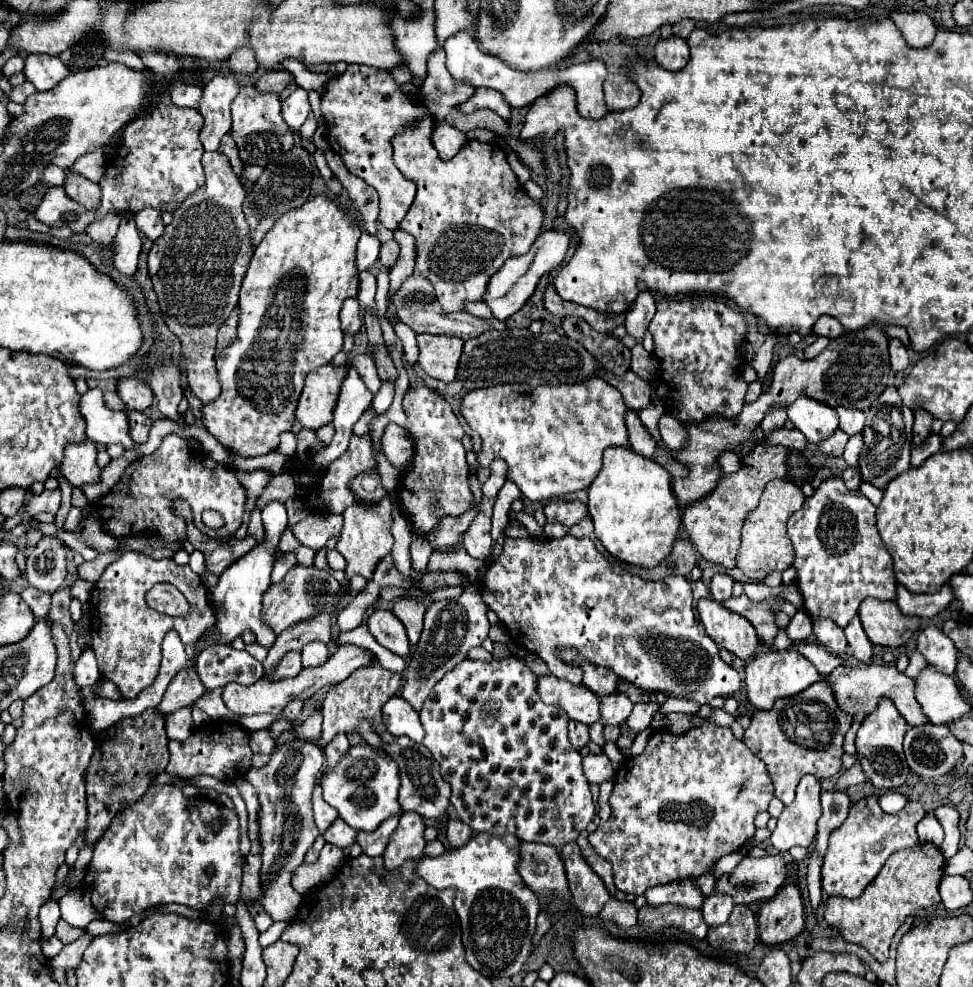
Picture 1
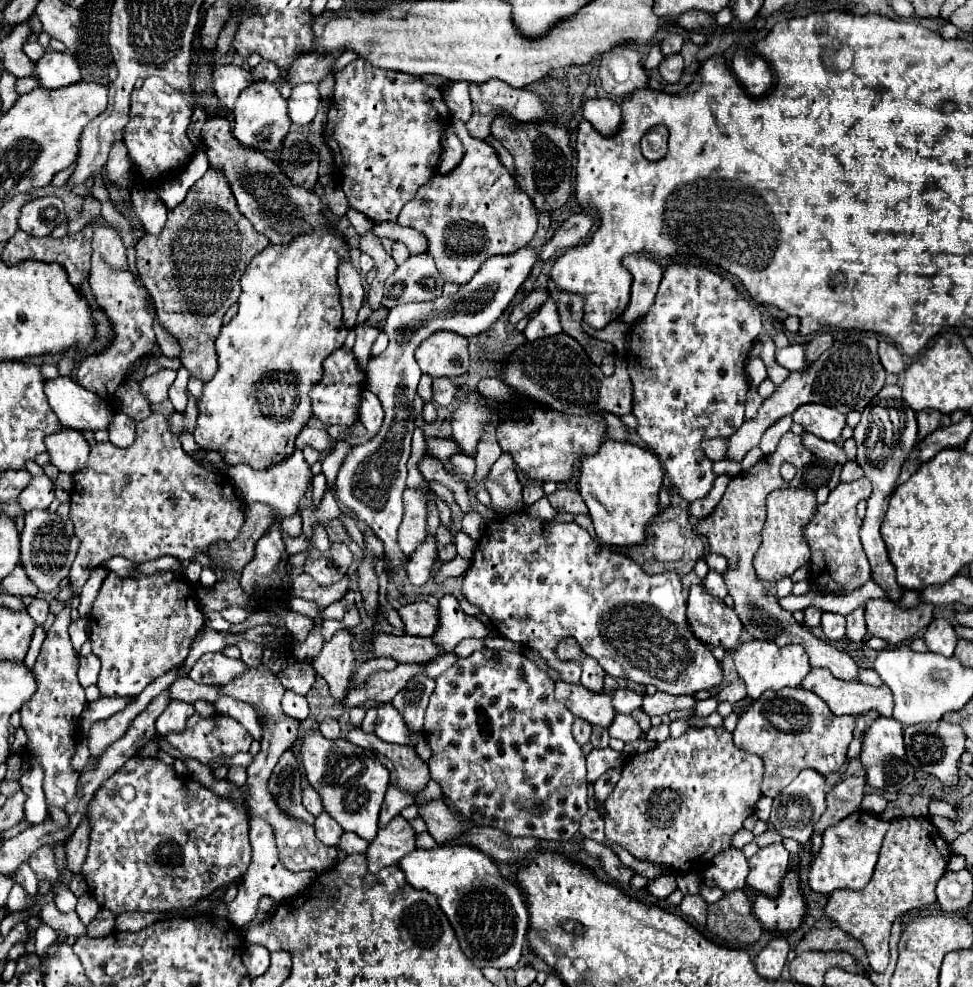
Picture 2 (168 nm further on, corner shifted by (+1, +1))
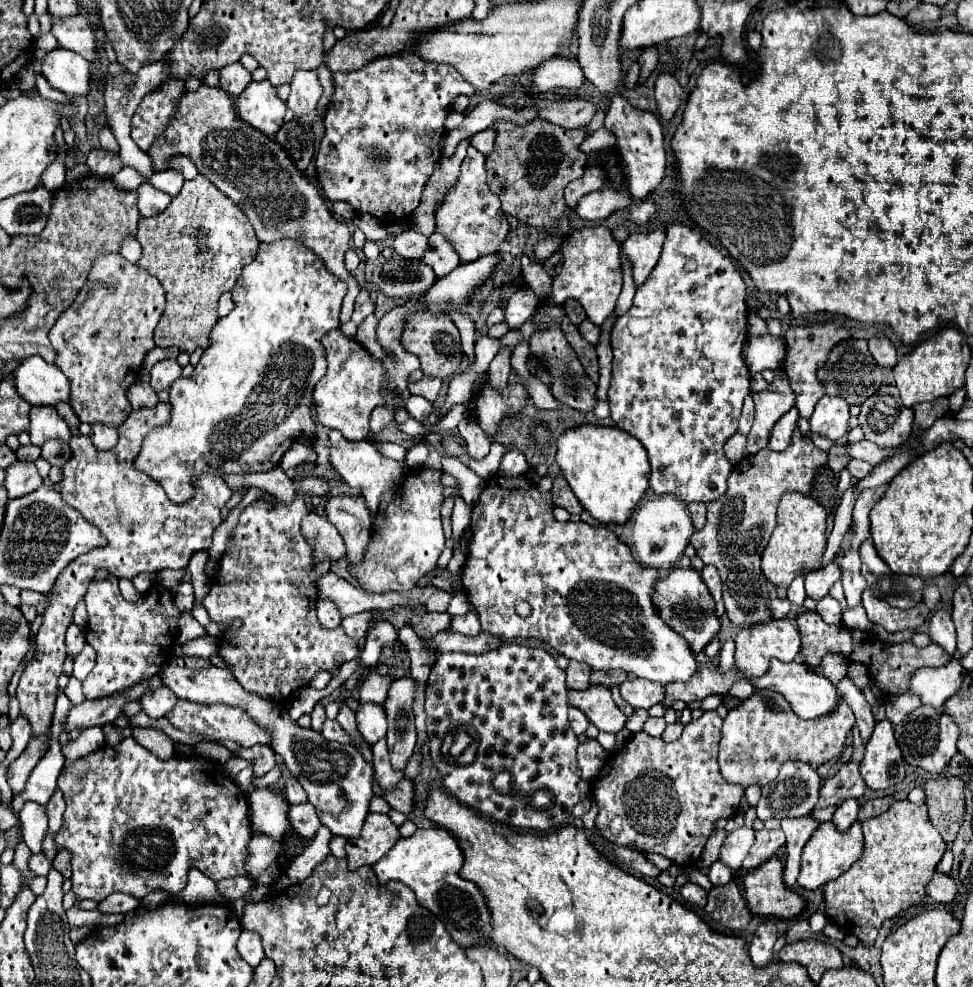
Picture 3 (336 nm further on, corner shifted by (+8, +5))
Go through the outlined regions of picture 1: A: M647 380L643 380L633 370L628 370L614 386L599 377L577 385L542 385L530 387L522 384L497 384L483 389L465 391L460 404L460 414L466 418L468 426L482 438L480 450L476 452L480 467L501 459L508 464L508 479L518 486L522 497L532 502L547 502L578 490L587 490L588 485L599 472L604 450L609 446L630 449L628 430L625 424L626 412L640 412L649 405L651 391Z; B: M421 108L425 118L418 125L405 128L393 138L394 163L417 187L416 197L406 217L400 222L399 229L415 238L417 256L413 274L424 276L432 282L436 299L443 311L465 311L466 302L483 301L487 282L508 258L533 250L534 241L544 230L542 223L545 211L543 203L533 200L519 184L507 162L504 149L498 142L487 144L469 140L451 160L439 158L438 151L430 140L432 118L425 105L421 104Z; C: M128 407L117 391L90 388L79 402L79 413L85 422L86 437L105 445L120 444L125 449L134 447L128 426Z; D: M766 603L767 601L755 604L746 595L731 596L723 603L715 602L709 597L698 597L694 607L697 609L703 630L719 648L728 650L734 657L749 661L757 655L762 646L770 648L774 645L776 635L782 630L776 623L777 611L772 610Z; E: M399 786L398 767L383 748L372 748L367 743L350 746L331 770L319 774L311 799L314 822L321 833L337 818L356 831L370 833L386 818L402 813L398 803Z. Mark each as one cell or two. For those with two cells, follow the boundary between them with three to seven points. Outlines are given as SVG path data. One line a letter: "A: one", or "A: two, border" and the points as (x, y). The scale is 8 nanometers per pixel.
A: two, border (613, 388), (621, 395), (623, 404), (628, 409)
B: one
C: two, border (102, 391), (101, 394), (107, 406), (126, 412)
D: two, border (722, 605), (744, 617), (754, 628), (754, 633), (762, 645)
E: two, border (318, 783), (321, 787), (322, 797), (336, 811), (339, 817)

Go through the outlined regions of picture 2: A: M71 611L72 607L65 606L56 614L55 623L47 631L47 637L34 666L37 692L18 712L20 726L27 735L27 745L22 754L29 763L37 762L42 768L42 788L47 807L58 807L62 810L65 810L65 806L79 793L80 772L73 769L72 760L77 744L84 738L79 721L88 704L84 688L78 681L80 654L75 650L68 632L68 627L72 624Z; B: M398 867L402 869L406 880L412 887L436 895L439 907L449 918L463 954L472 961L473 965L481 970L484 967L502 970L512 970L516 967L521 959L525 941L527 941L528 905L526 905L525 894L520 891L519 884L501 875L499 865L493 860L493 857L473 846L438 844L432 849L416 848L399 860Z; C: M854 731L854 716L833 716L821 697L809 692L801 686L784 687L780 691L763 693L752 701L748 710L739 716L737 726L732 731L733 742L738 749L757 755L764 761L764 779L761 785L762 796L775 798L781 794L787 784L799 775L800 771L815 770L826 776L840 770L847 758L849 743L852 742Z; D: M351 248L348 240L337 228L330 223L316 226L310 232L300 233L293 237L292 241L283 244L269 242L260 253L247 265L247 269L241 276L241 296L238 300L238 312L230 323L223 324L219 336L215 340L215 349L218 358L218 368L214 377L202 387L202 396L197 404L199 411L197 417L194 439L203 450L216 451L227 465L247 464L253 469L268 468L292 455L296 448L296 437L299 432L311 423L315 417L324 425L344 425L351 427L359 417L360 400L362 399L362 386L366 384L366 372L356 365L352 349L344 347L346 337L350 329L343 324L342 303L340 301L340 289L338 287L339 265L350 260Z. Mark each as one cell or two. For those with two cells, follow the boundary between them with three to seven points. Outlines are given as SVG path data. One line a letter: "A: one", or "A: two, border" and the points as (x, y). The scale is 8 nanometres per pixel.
A: one
B: one
C: one
D: two, border (343, 346), (341, 345), (337, 348), (321, 364), (322, 375), (309, 390), (312, 416)

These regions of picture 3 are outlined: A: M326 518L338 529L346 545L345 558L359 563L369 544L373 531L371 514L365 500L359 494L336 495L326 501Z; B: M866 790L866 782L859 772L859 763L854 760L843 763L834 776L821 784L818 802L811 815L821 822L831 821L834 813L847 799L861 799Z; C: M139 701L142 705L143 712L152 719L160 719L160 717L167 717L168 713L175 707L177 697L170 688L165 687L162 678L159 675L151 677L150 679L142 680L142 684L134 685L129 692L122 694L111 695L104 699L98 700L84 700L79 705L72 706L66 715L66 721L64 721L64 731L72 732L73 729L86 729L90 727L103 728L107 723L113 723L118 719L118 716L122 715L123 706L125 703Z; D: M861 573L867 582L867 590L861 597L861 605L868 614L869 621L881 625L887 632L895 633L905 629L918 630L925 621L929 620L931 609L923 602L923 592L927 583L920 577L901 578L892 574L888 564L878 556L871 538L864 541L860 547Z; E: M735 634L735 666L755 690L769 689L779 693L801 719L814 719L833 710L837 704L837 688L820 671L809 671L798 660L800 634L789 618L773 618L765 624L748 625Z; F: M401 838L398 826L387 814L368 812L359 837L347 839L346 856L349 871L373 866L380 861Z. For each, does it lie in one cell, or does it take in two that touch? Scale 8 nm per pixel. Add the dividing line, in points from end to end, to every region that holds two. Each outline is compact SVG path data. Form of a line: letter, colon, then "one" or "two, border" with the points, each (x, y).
A: one
B: one
C: two, border (163, 685), (148, 688), (138, 698), (139, 700)
D: two, border (867, 590), (898, 608), (905, 609), (914, 606), (920, 601), (922, 602)
E: two, border (797, 660), (785, 661), (774, 658), (769, 662), (763, 675), (746, 679)
F: one

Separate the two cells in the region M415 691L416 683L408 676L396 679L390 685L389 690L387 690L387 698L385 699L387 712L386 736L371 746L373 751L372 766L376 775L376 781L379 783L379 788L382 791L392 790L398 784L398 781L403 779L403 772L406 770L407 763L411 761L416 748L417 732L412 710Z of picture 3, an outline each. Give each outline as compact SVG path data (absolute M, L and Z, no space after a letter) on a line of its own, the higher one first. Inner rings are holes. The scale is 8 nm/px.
M408 676L401 677L392 682L385 699L387 712L385 739L387 739L390 764L401 772L406 770L417 744L412 710L415 691L416 683L413 679Z
M387 739L378 740L371 746L373 751L373 768L376 775L376 781L382 791L389 791L403 779L404 773L394 769L390 764L389 752L387 748Z

